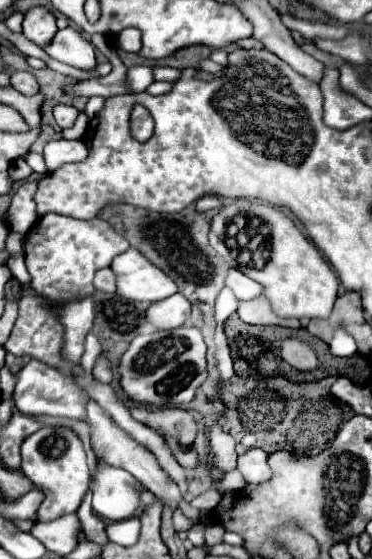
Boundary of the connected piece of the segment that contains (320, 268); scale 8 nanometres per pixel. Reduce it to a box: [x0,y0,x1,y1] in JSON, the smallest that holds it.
[209,200,339,318]

